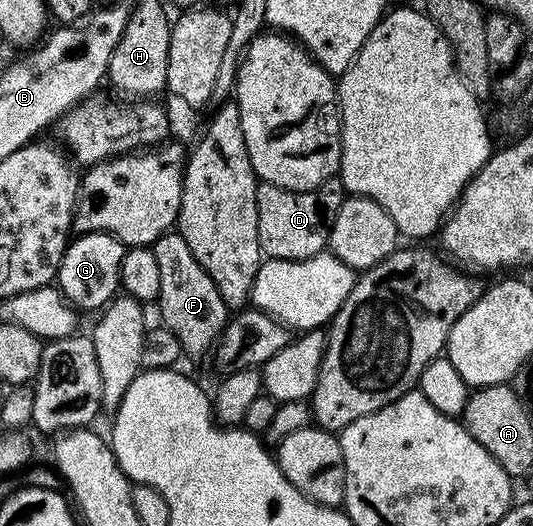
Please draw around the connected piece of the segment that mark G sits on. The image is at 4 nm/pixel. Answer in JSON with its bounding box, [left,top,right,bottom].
[56,233,126,311]

